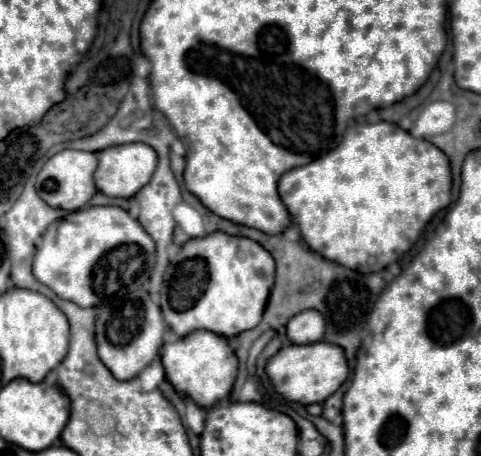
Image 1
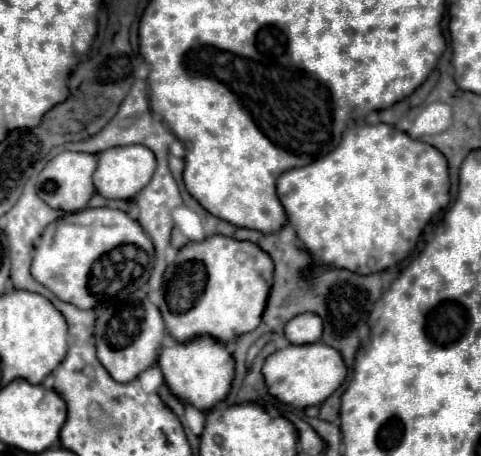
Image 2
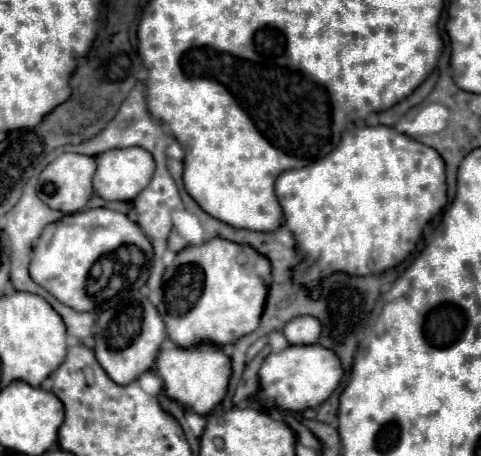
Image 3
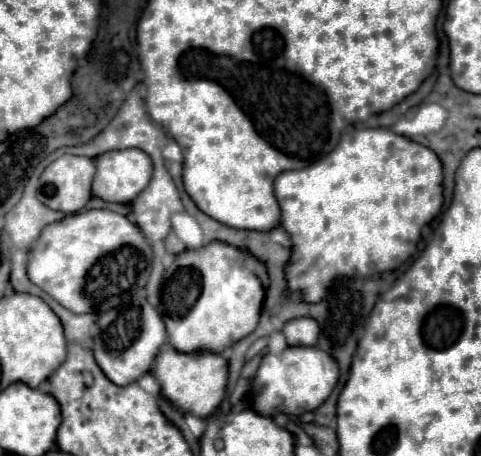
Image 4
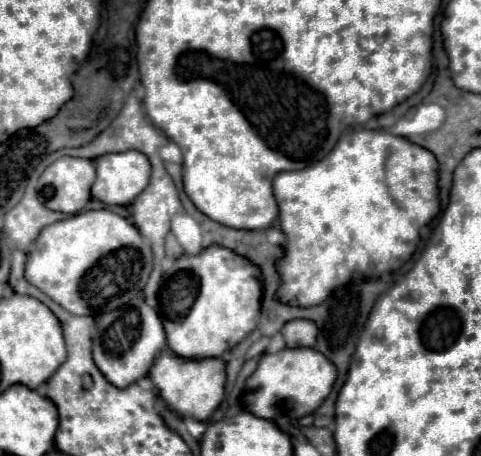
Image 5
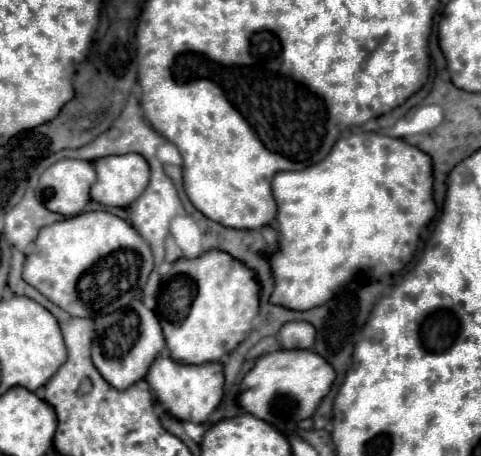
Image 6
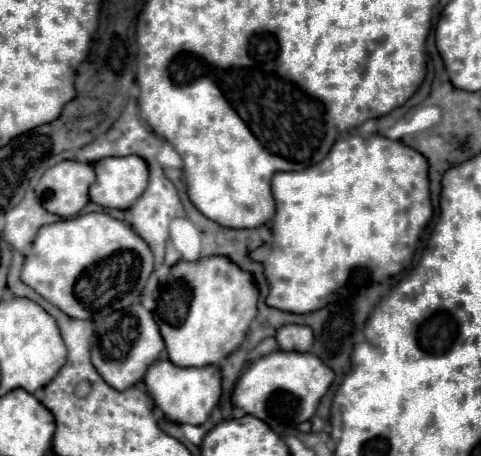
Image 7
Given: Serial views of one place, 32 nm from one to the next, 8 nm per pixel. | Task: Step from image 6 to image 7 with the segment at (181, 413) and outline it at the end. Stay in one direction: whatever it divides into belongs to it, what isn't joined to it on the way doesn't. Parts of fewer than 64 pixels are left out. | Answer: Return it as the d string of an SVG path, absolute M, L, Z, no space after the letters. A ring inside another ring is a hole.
M158 360L148 368L144 376L146 392L154 400L154 404L164 412L166 420L176 424L192 424L200 426L208 420L212 408L220 398L220 372L214 366L206 368L180 368L170 360Z

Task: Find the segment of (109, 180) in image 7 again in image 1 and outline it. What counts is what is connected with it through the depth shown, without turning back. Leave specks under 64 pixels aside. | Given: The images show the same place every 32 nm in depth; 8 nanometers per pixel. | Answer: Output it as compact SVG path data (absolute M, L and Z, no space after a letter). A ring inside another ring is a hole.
M124 144L124 146L112 146L102 152L98 152L98 168L94 172L94 182L98 192L112 196L112 198L132 198L148 180L152 178L156 170L156 152L146 144Z

